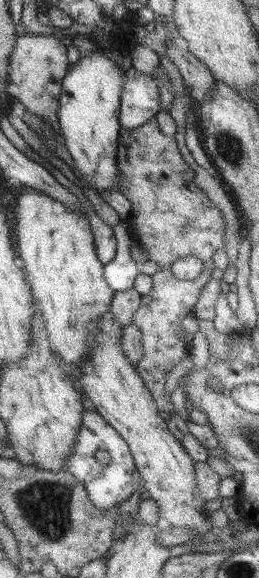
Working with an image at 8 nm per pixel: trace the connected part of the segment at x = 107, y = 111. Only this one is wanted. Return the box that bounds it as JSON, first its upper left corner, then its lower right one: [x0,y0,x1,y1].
[56,48,126,192]

